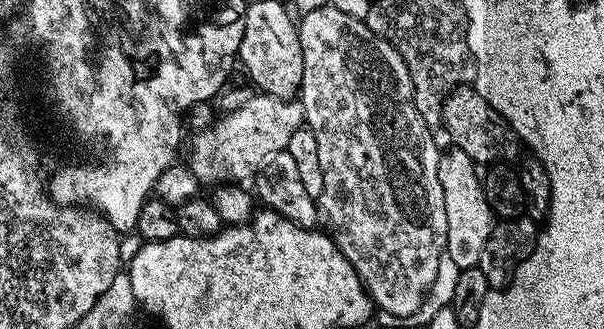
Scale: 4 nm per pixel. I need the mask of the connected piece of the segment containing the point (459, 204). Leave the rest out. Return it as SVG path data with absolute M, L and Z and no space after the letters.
M447 147L439 154L439 178L441 179L441 191L445 195L445 219L447 220L445 256L453 259L453 263L457 263L459 269L476 268L481 259L481 251L485 251L485 239L489 239L489 235L495 230L497 224L495 212L489 207L489 199L485 199L480 170L475 161L469 159L469 155L465 155L465 151Z

